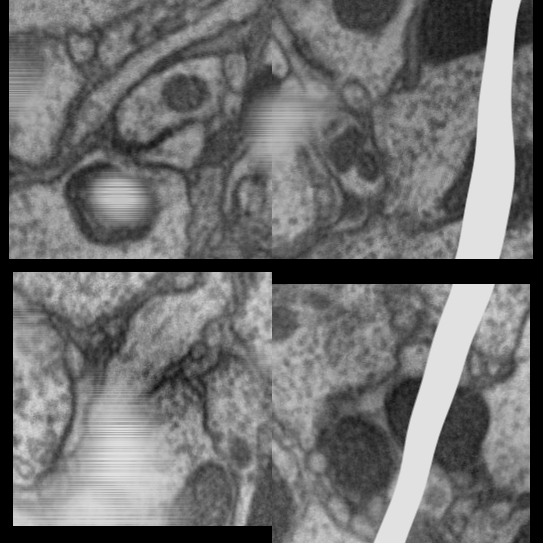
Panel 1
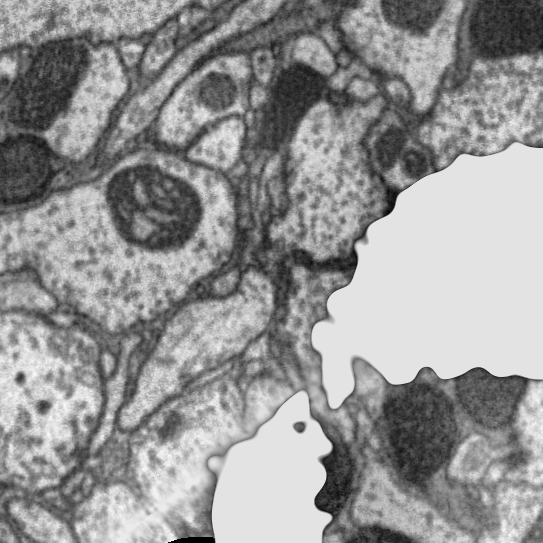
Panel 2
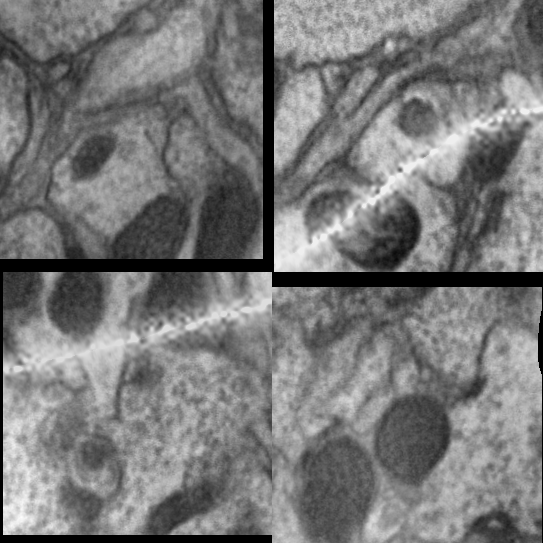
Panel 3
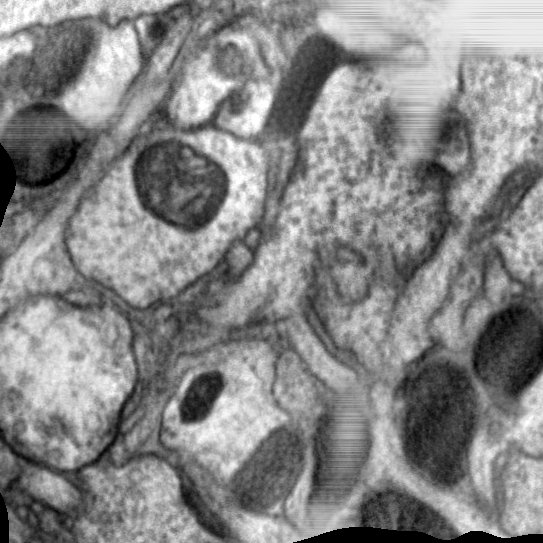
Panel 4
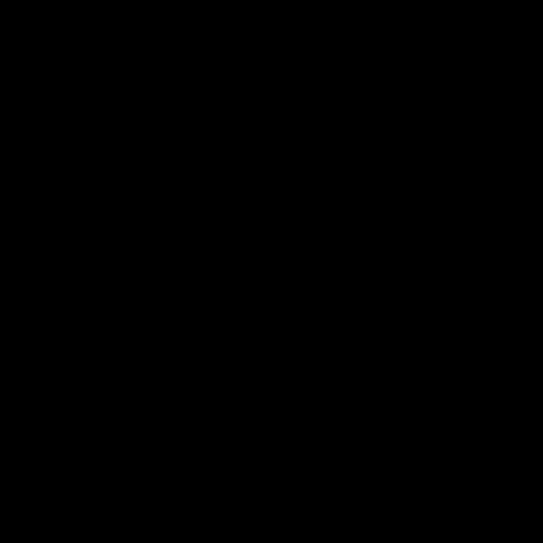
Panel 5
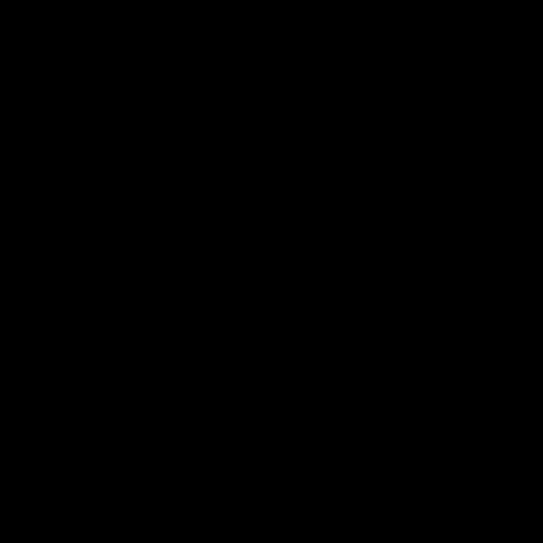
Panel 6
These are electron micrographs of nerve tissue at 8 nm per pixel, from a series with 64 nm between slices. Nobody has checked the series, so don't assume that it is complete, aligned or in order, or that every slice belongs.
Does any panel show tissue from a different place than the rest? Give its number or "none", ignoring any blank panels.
none

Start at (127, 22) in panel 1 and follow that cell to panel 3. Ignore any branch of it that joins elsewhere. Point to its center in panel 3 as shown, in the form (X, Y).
(362, 82)

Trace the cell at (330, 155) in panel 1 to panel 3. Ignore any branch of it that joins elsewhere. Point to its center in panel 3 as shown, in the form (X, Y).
(87, 454)

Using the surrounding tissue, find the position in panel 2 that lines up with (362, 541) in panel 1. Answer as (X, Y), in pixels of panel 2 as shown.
(425, 509)

